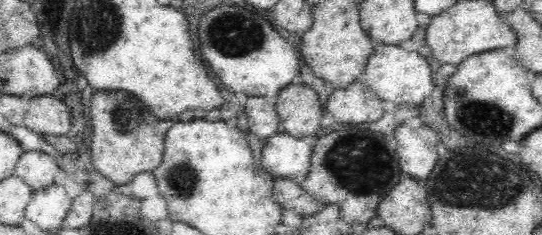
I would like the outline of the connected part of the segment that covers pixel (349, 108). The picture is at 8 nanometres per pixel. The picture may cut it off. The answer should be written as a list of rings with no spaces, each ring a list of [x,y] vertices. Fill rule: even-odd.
[[[362,81],[335,90],[327,99],[325,110],[339,123],[371,123],[384,114],[381,100]]]

